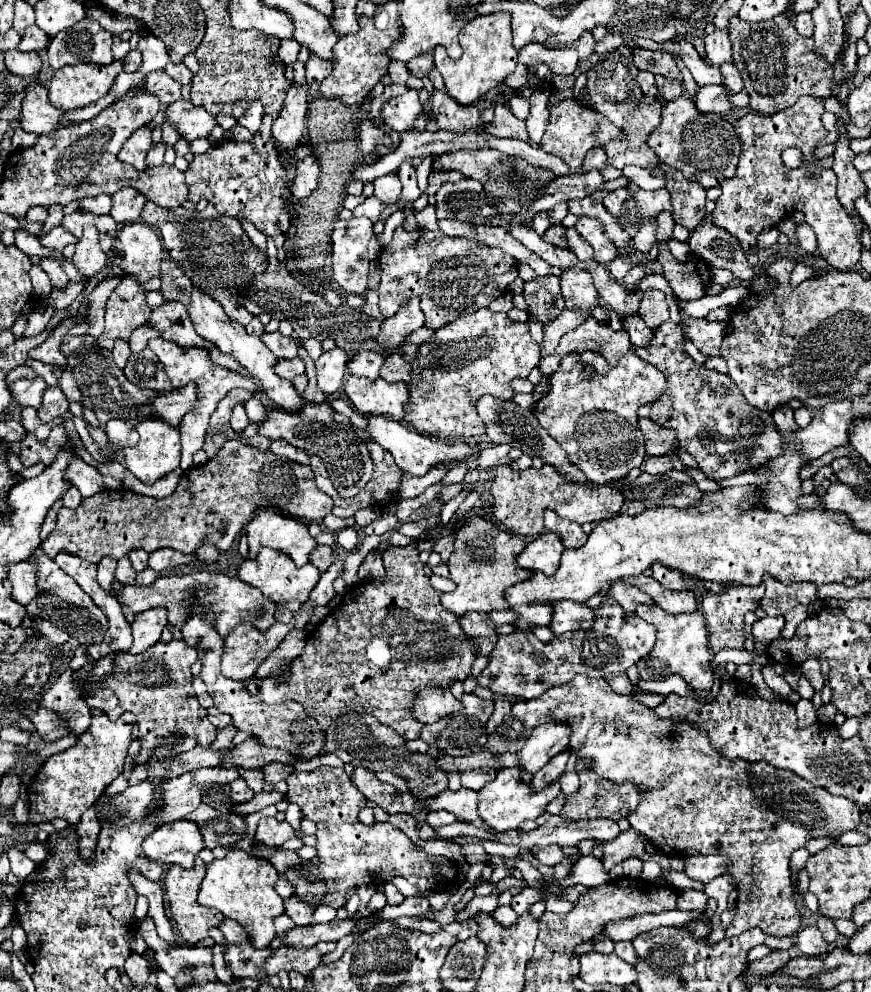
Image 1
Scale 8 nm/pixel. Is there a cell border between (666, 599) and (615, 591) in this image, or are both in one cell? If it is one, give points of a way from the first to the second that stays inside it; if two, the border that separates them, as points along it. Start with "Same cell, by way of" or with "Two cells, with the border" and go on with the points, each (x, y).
Two cells, with the border (622, 579), (626, 584), (635, 586), (638, 590), (646, 593), (653, 600), (653, 603)

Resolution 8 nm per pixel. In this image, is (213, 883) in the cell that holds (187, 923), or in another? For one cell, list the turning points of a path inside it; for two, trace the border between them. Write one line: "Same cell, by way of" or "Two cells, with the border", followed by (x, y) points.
Two cells, with the border (207, 866), (206, 876), (203, 877), (197, 901), (202, 906), (218, 910), (226, 918)

